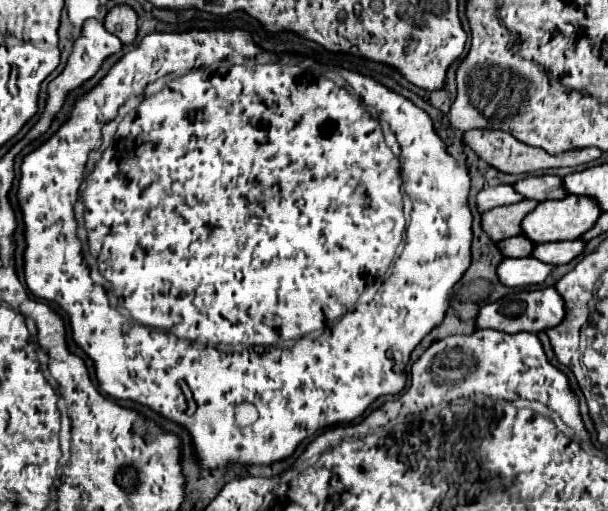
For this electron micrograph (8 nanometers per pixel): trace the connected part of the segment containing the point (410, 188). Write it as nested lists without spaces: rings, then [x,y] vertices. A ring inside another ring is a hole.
[[[192,30],[186,34],[148,34],[136,50],[124,54],[122,60],[118,60],[118,64],[112,66],[112,70],[106,74],[106,78],[102,78],[102,82],[94,90],[90,90],[88,94],[84,94],[78,100],[76,108],[70,114],[70,120],[48,142],[44,142],[40,148],[36,148],[34,152],[30,152],[24,158],[20,190],[18,190],[20,208],[22,208],[24,224],[26,224],[24,276],[26,276],[26,284],[28,284],[30,292],[36,298],[42,298],[48,302],[58,302],[60,308],[70,316],[72,338],[94,360],[100,388],[116,400],[138,402],[142,406],[148,406],[148,408],[160,412],[162,416],[170,418],[173,422],[184,424],[194,438],[198,462],[204,468],[220,468],[220,466],[226,466],[230,462],[272,464],[272,462],[284,460],[296,450],[296,446],[304,438],[308,438],[308,436],[316,434],[318,430],[332,426],[336,422],[356,420],[382,394],[398,394],[406,384],[404,368],[410,360],[410,352],[416,348],[416,344],[432,328],[439,325],[444,319],[444,314],[448,310],[448,296],[450,296],[454,284],[462,278],[462,274],[470,266],[470,244],[472,244],[472,228],[470,228],[472,226],[472,214],[468,210],[468,190],[470,190],[468,170],[464,166],[458,166],[456,160],[446,152],[444,142],[434,132],[430,116],[424,110],[416,108],[410,100],[394,94],[392,90],[382,88],[376,80],[368,80],[368,76],[360,76],[356,72],[346,72],[346,88],[354,90],[354,94],[368,108],[374,108],[378,112],[378,118],[382,122],[388,122],[390,130],[396,134],[398,144],[400,144],[400,164],[398,164],[398,158],[392,154],[392,150],[384,142],[378,120],[346,88],[338,88],[332,80],[316,78],[314,74],[310,74],[308,70],[304,70],[300,66],[266,64],[266,66],[254,66],[254,68],[252,66],[208,68],[208,66],[214,66],[222,60],[230,60],[230,58],[238,58],[238,56],[242,56],[244,60],[256,56],[256,52],[250,52],[250,36],[242,30],[226,30],[226,32],[224,30],[216,30],[216,32]],[[172,72],[188,72],[188,74],[172,80],[168,84],[168,88],[164,88],[162,92],[146,96],[142,100],[142,104],[136,108],[136,112],[128,114],[120,122],[120,128],[116,132],[116,138],[120,138],[120,140],[116,142],[114,148],[108,148],[102,152],[100,162],[86,176],[88,186],[82,192],[82,200],[86,204],[84,220],[86,220],[88,238],[90,238],[88,240],[90,252],[96,256],[102,276],[114,284],[114,292],[118,298],[122,298],[124,308],[130,310],[134,320],[128,320],[128,318],[120,316],[120,312],[114,306],[110,306],[108,296],[104,296],[104,288],[100,284],[96,284],[90,276],[90,268],[88,268],[84,254],[82,254],[82,242],[76,236],[78,222],[74,216],[74,204],[80,196],[80,184],[84,182],[84,172],[86,172],[86,164],[90,160],[90,152],[100,148],[100,140],[102,140],[100,128],[106,122],[114,120],[114,114],[118,112],[120,106],[124,106],[128,102],[130,96],[140,94],[148,84],[152,84],[158,78],[162,78],[164,74],[172,74]],[[400,170],[402,170],[402,178],[406,180],[404,190],[412,200],[412,212],[410,212],[410,222],[405,232],[404,250],[394,261],[392,274],[384,280],[384,284],[378,290],[378,294],[374,296],[374,300],[370,304],[354,306],[358,302],[360,294],[364,292],[364,288],[368,284],[372,284],[378,274],[388,270],[388,266],[394,258],[394,252],[402,240],[402,232],[404,232],[406,222],[404,222],[404,212],[402,212]],[[444,220],[446,220],[446,228],[450,230],[450,224],[452,224],[454,232],[444,232]],[[288,340],[294,340],[294,344],[292,346],[286,344]],[[234,344],[246,344],[252,348],[242,348],[242,350],[226,348],[226,346],[234,346]],[[184,381],[190,387],[190,392],[194,392],[192,398],[196,402],[196,412],[191,415],[186,414],[186,410],[188,410],[186,396],[182,394],[182,388],[180,388],[180,382]],[[350,390],[358,390],[356,402],[348,398],[348,396],[352,396],[352,394],[348,394]],[[239,402],[252,402],[258,410],[258,420],[244,430],[244,438],[234,438],[233,409]]]

